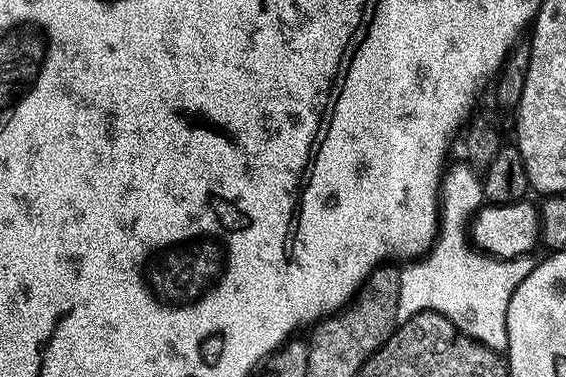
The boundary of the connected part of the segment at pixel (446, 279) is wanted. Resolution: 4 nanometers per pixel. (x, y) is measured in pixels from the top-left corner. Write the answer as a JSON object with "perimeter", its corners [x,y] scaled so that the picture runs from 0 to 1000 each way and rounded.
{"perimeter":[[[820,424],[797,432],[779,475],[774,626],[753,682],[717,695],[705,716],[701,841],[712,849],[742,825],[767,825],[795,846],[822,889],[885,936],[899,918],[896,809],[924,737],[947,708],[947,695],[935,676],[878,687],[836,655],[827,634],[829,599],[855,538],[853,488],[845,456]]]}

